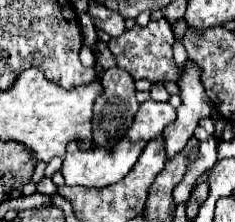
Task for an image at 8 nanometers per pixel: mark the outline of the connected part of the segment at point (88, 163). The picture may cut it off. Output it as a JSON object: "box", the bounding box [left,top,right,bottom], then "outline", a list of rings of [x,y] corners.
{"box":[63,100,175,188],"outline":[[[147,100],[139,106],[137,118],[131,126],[131,130],[127,132],[127,136],[113,148],[113,150],[105,150],[105,148],[95,148],[95,150],[87,150],[81,152],[77,150],[75,144],[67,146],[67,154],[63,160],[63,178],[67,186],[85,186],[85,188],[105,188],[117,180],[123,180],[123,176],[133,168],[133,164],[139,160],[143,148],[147,146],[147,142],[151,142],[153,138],[157,138],[163,128],[175,120],[175,108],[171,104],[165,102],[155,102],[155,100]]]}

